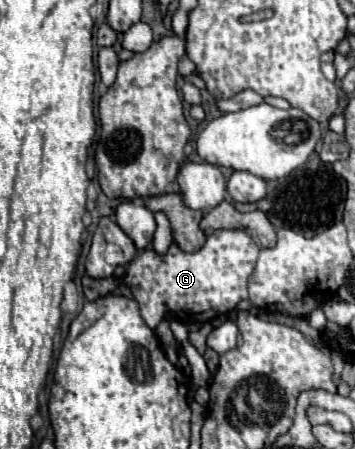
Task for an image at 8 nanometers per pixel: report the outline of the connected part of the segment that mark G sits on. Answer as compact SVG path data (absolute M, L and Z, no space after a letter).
M214 230L206 244L194 252L182 252L176 242L170 244L166 254L158 254L152 248L142 250L128 266L124 284L132 290L134 300L140 306L142 320L148 328L156 328L166 318L176 318L186 326L200 320L212 320L220 314L228 314L240 300L248 300L248 282L254 274L260 248L242 230Z

